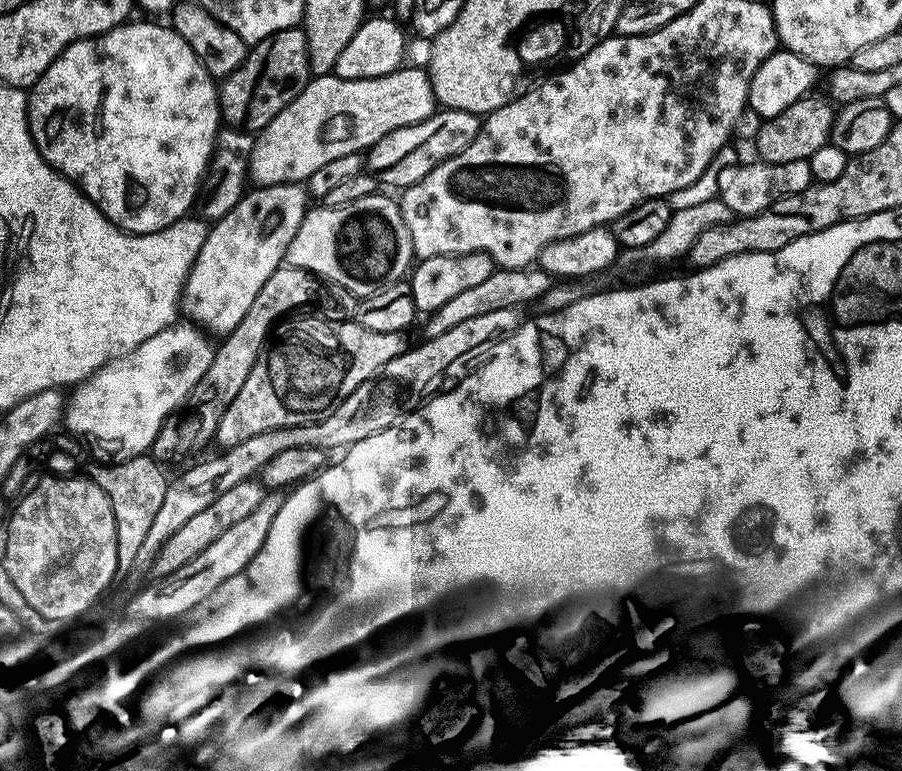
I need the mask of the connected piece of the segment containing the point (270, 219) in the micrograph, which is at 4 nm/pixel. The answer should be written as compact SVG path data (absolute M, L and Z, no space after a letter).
M303 183L299 184L266 184L253 187L230 214L215 221L215 228L220 231L220 280L188 280L184 284L182 297L182 312L189 321L197 325L218 328L221 332L231 331L238 326L242 318L250 309L250 302L258 298L258 290L266 286L266 278L274 274L274 270L285 263L288 247L298 234L298 226L302 226L304 215L310 211L310 192Z

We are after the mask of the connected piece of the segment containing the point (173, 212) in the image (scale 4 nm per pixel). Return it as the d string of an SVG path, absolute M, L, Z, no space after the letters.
M125 22L118 28L99 33L86 40L75 40L73 44L41 74L32 85L28 96L28 129L32 131L32 141L42 158L55 168L61 176L72 181L100 211L108 221L116 224L124 232L157 232L170 226L175 220L183 220L193 211L192 203L196 200L196 191L205 179L210 168L210 157L218 144L218 133L222 127L220 98L217 81L202 66L202 62L186 46L186 38L179 36L171 26L164 28L160 24L132 24Z

